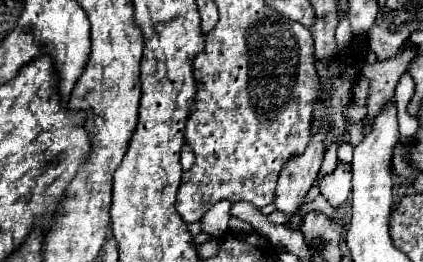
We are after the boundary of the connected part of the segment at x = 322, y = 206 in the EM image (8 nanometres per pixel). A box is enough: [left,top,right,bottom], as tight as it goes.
[296,195,337,218]

